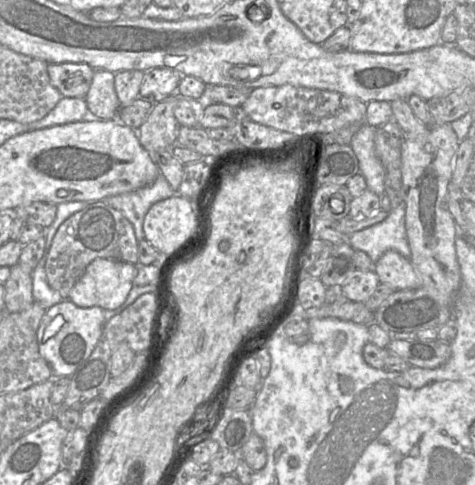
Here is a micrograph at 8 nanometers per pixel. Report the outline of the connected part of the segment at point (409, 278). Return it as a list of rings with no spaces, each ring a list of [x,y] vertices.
[[[388,250],[374,264],[374,271],[380,283],[395,291],[414,289],[421,286],[421,280],[410,260],[395,250]]]

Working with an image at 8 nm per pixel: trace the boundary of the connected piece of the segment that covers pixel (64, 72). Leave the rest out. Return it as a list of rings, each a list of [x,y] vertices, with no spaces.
[[[86,63],[48,64],[48,75],[51,84],[67,98],[86,97],[95,70]]]

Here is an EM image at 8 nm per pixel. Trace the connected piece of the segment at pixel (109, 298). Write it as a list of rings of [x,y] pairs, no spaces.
[[[96,258],[75,283],[68,299],[79,307],[117,309],[126,300],[137,273],[132,263]]]

